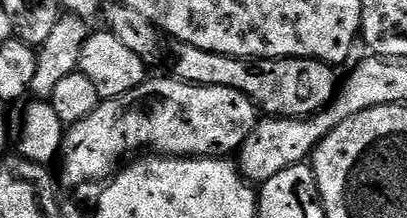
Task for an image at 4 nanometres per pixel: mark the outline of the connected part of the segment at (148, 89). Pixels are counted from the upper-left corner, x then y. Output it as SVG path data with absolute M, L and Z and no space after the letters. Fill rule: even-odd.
M172 75L156 77L153 81L152 78L146 79L137 89L126 95L101 100L99 107L93 113L86 115L86 119L82 119L65 132L62 150L64 177L72 185L84 185L87 181L98 180L99 177L107 178L125 160L123 157L127 153L140 155L145 151L151 151L162 157L224 159L235 154L242 143L250 139L257 120L258 110L255 103L246 95L242 95L242 91L234 91L230 87L191 85L176 80Z

